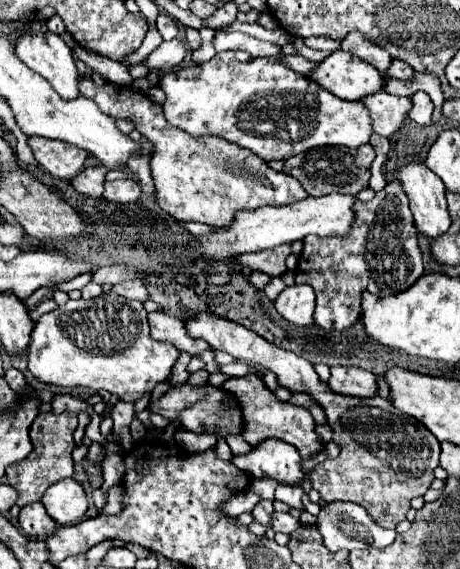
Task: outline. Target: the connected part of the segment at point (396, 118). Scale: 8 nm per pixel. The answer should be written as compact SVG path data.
M385 91L369 95L361 101L365 103L365 107L369 107L373 131L383 137L391 137L397 131L397 127L403 125L403 119L411 109L409 97L393 97Z

